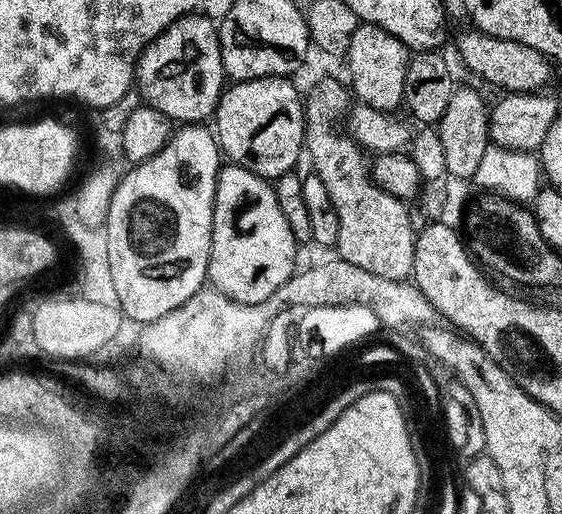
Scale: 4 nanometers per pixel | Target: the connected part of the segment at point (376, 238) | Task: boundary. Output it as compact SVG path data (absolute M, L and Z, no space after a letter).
M323 81L305 97L305 153L308 158L311 156L310 168L321 179L321 183L325 183L333 211L337 211L337 243L334 248L339 259L353 263L371 275L407 281L413 274L416 239L409 227L408 206L400 197L389 195L389 191L376 183L371 176L369 157L363 146L350 133L335 133L331 126L335 117L342 118L348 112L353 101L348 86L343 85L335 81Z

